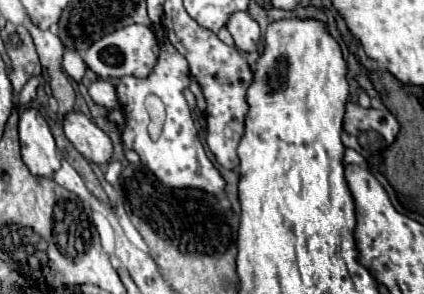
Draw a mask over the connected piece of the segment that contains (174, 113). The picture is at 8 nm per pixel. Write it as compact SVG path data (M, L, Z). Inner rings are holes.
M161 23L155 25L155 36L159 39L160 35L163 35L165 40L160 43L158 65L154 67L154 71L146 79L122 77L116 85L118 103L120 103L122 113L126 117L126 125L124 125L124 131L122 131L124 147L136 151L140 155L140 161L144 163L144 167L148 167L148 171L152 171L156 175L156 179L160 179L166 187L176 187L176 189L196 187L200 191L208 191L208 195L220 197L224 193L226 181L222 179L218 169L208 159L208 155L206 155L206 151L204 151L204 147L198 139L198 129L194 127L190 107L188 107L188 103L184 99L184 93L182 93L190 83L188 63L186 63L182 54L170 45L164 31L161 33ZM150 93L158 95L166 105L166 123L164 123L162 135L156 141L152 141L148 137L148 113L146 113L146 107L144 107L144 99Z

